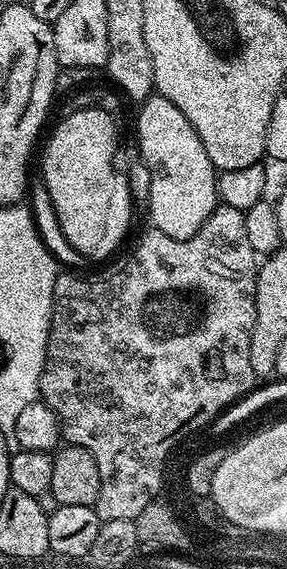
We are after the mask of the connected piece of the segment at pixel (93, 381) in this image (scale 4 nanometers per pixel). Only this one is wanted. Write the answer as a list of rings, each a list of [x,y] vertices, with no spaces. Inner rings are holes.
[[[216,206],[215,212],[201,225],[201,229],[197,229],[197,233],[193,233],[193,237],[188,239],[174,239],[160,231],[147,229],[136,241],[135,248],[127,260],[116,258],[100,266],[103,267],[100,271],[91,271],[88,275],[78,275],[80,272],[75,269],[60,270],[53,285],[47,356],[43,362],[38,398],[56,415],[60,436],[70,446],[93,453],[93,461],[97,461],[97,473],[101,473],[101,493],[94,508],[102,521],[125,521],[137,517],[139,509],[154,495],[155,488],[159,486],[160,462],[172,440],[186,428],[214,420],[228,406],[240,402],[244,398],[242,395],[250,396],[256,386],[257,376],[249,362],[249,341],[257,317],[257,256],[253,245],[249,245],[243,212],[241,209]]]

